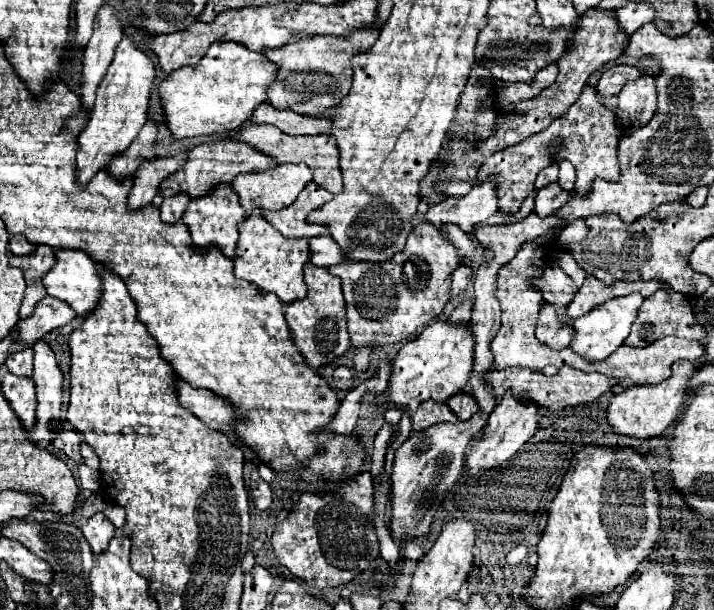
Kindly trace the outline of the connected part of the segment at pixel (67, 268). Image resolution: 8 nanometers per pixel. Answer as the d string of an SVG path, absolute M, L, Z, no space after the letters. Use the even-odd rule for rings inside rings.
M56 251L56 265L44 275L44 287L50 297L68 303L80 317L90 315L102 297L102 279L98 277L96 265L82 251Z

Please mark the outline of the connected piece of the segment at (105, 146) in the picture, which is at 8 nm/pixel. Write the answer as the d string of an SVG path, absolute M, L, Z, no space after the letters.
M124 37L116 49L114 61L108 67L108 73L98 89L94 109L90 111L84 131L78 135L78 153L76 153L76 181L88 183L98 171L106 169L112 157L120 155L140 133L146 123L148 97L154 83L154 63L152 59L134 47L134 43Z

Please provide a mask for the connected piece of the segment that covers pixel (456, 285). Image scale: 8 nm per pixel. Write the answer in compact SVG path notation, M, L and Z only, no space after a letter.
M460 265L460 267L452 273L452 293L454 293L454 297L458 297L458 295L466 289L466 285L468 285L470 279L472 279L472 275L474 275L474 271L472 271L470 267L466 267L466 265Z

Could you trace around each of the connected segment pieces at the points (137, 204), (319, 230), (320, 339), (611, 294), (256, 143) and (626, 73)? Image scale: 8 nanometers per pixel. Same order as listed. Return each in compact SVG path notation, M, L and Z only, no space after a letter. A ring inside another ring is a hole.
M178 151L178 155L170 159L154 159L150 163L142 163L140 171L136 171L134 175L134 185L128 195L128 209L136 211L146 207L154 199L158 185L180 171L186 161L186 153L188 151Z
M304 189L290 207L280 211L264 211L264 219L272 223L272 227L276 227L284 237L290 239L310 239L318 235L328 235L326 227L306 223L310 211L312 209L308 209L308 193Z
M306 263L304 267L304 281L308 285L308 295L302 301L286 305L286 323L290 337L298 351L302 353L306 365L314 371L320 367L330 365L334 359L342 357L350 349L350 339L346 331L346 309L344 309L344 297L340 279L328 273L324 267L314 267L312 263Z
M592 275L586 277L584 285L578 289L578 293L574 295L572 303L568 303L566 307L566 319L578 319L582 315L586 315L588 311L592 311L596 305L608 301L608 299L614 299L614 297L622 297L622 295L628 295L628 293L640 293L644 299L648 299L650 295L654 295L658 289L662 287L670 287L662 281L620 281L620 283L614 283L614 285L604 285L600 283L598 279L594 279Z
M246 123L236 135L236 141L248 143L256 151L262 151L264 155L270 155L276 163L306 163L314 171L314 183L324 187L330 193L342 193L342 171L338 165L338 149L332 135L310 135L310 137L288 137L286 133L278 131L278 127L272 125L254 125Z
M616 65L616 67L610 67L602 73L598 85L596 85L596 91L598 95L610 99L614 95L618 95L618 91L628 83L628 81L634 81L642 77L642 71L636 69L636 67L626 67L626 65Z

